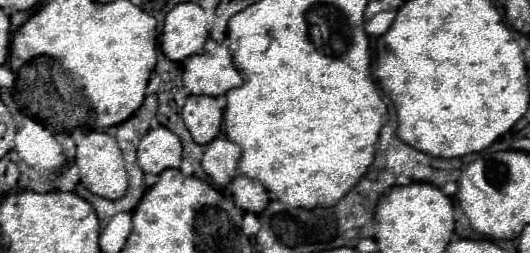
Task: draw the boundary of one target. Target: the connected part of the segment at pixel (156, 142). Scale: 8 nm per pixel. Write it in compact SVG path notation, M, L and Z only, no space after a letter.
M158 126L142 138L138 150L138 164L144 172L158 176L166 168L180 168L180 162L182 146L172 130Z

